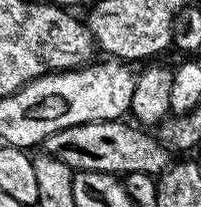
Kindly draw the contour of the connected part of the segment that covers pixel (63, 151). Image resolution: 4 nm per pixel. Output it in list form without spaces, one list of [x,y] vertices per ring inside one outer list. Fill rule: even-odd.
[[[100,120],[79,126],[67,126],[45,139],[45,156],[54,156],[73,172],[112,172],[132,174],[141,172],[156,177],[171,163],[170,149],[152,135],[143,136],[138,127],[121,120]],[[133,127],[133,128],[132,128]]]

